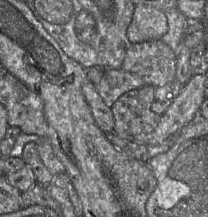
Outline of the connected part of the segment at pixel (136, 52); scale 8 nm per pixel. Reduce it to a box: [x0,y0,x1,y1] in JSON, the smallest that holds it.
[121,40,177,87]

